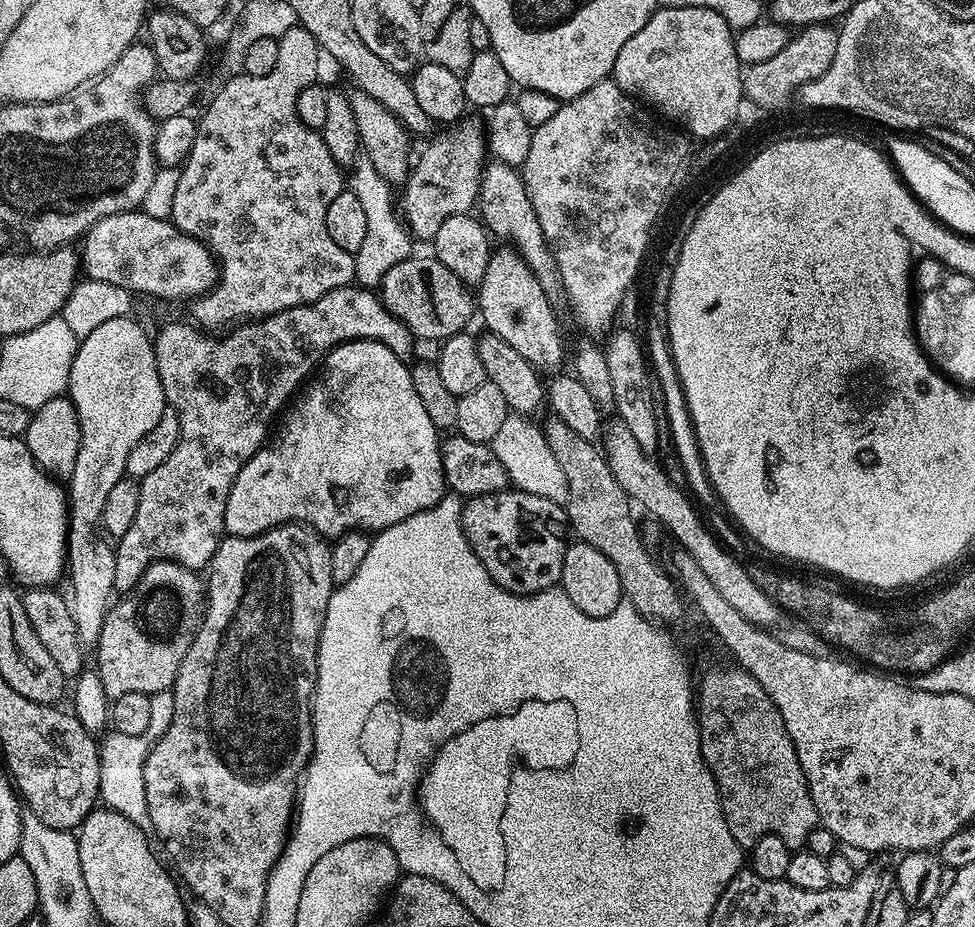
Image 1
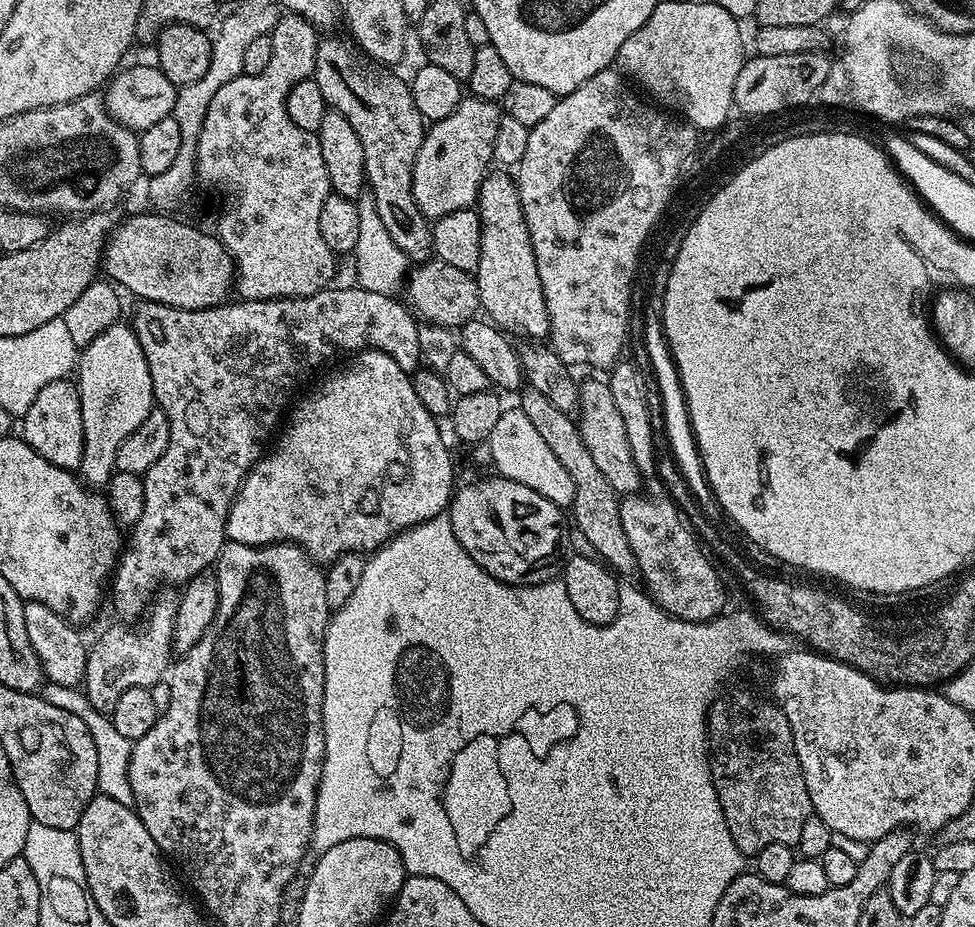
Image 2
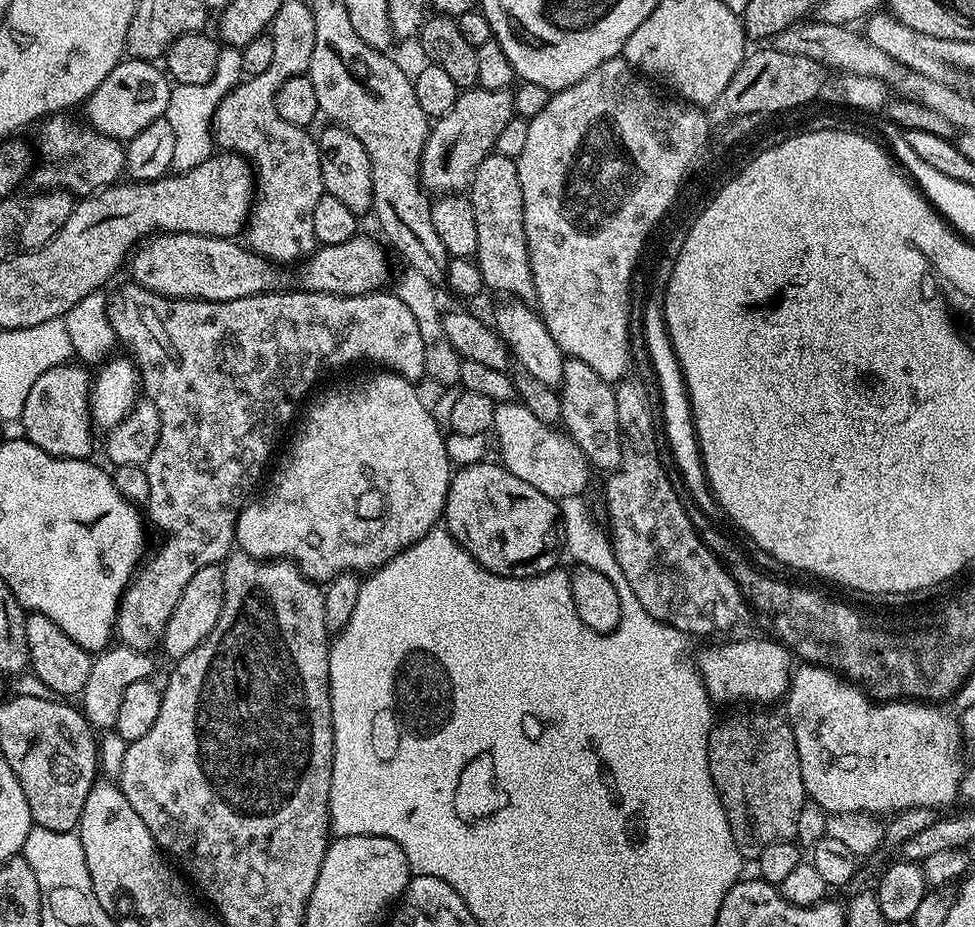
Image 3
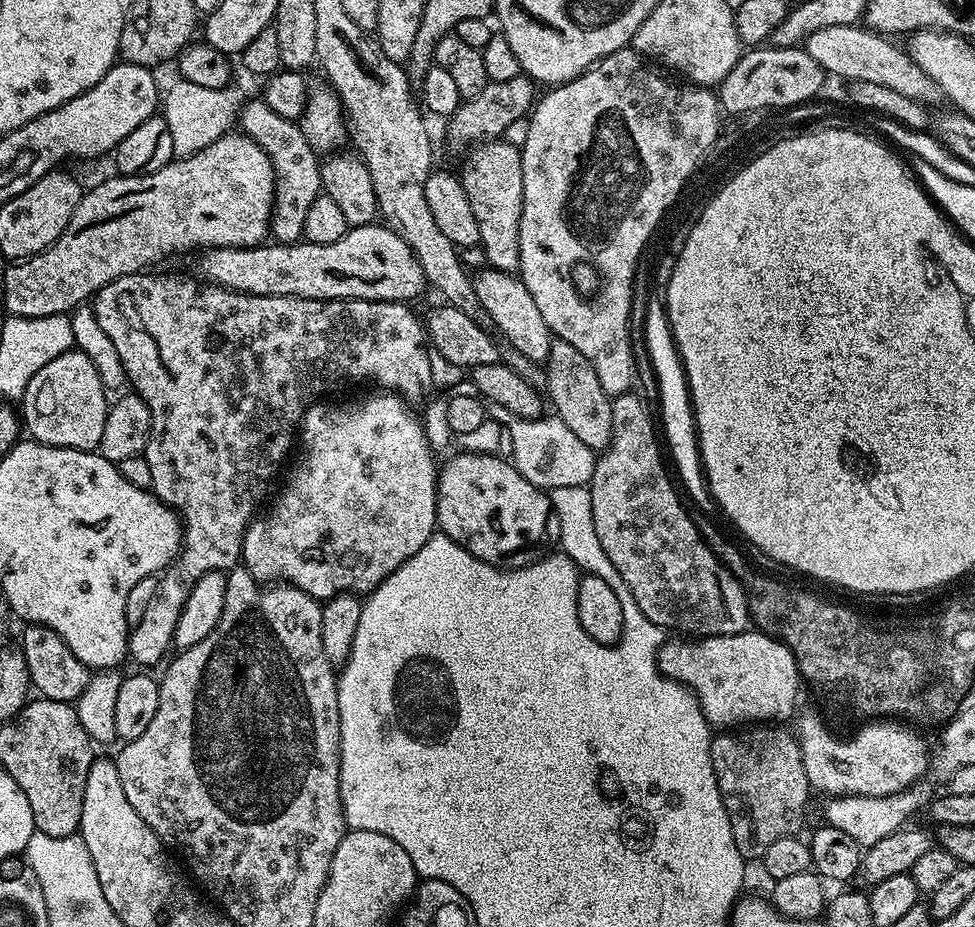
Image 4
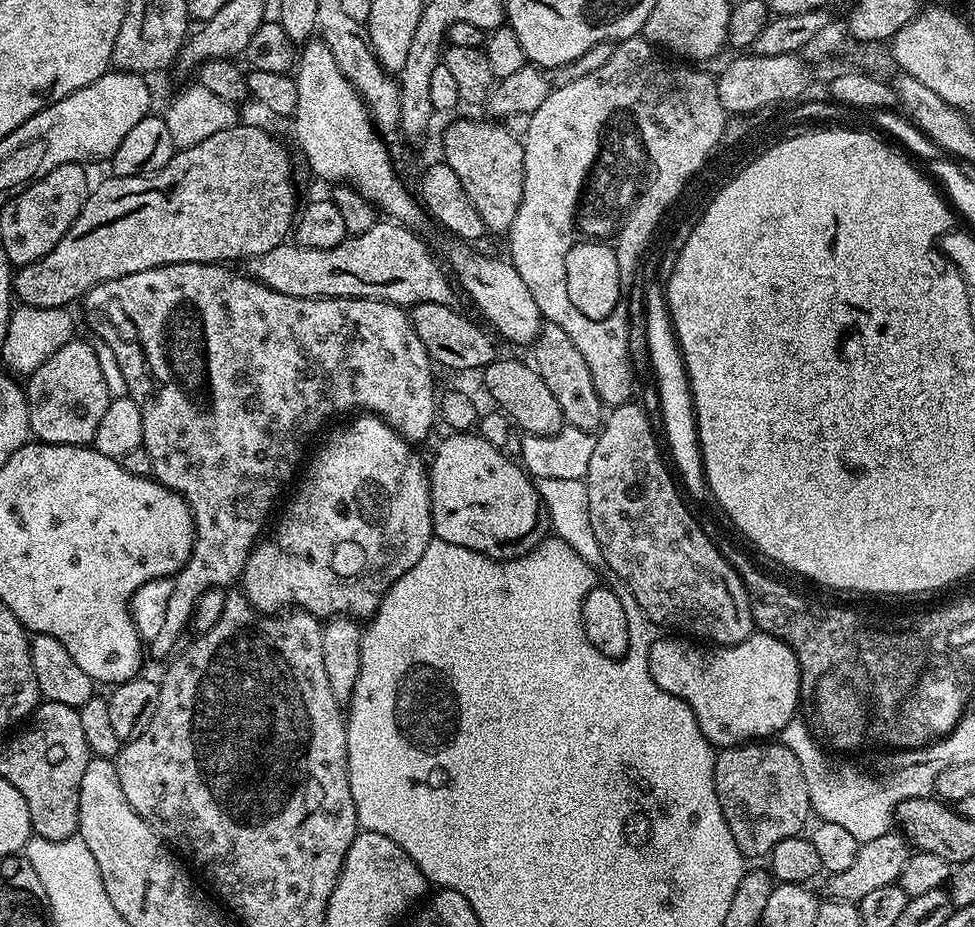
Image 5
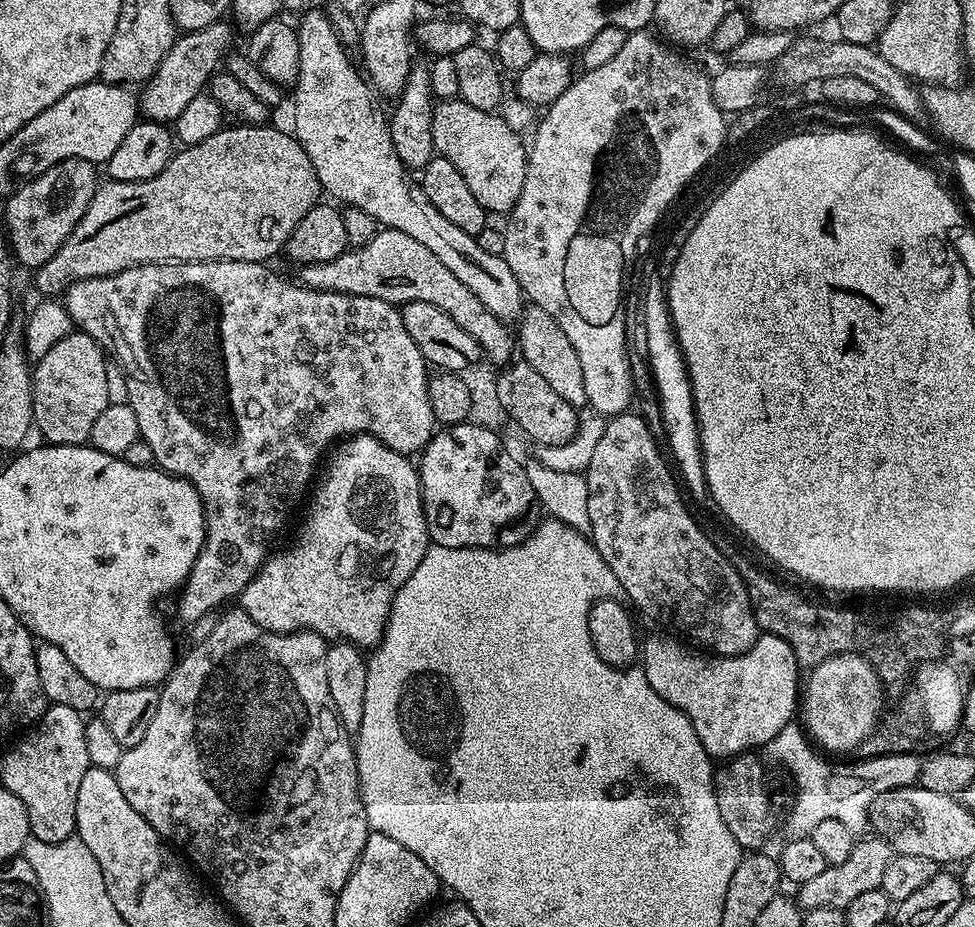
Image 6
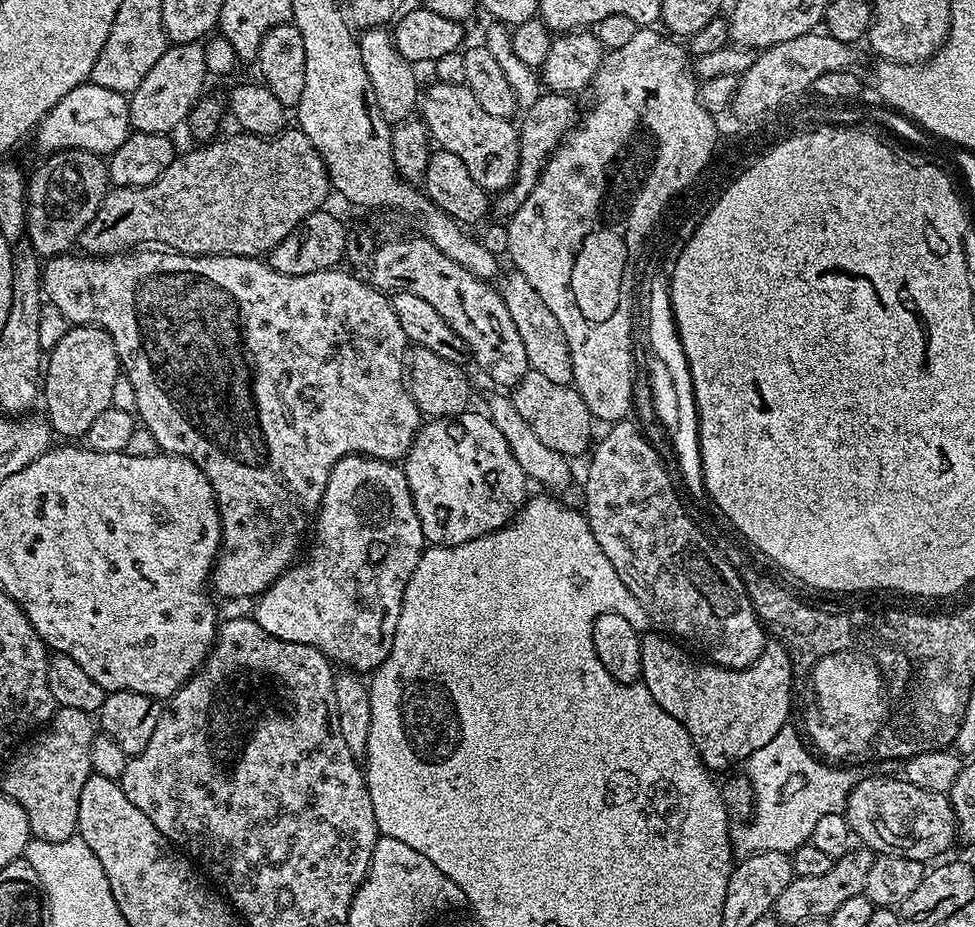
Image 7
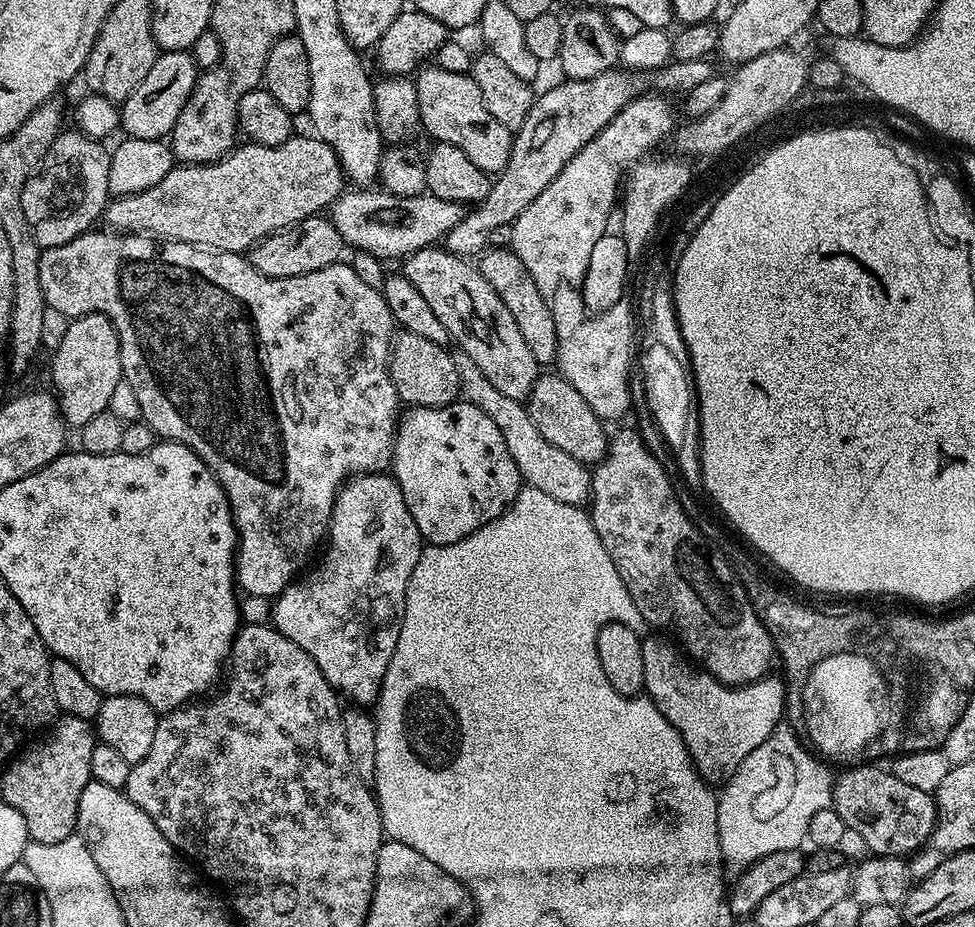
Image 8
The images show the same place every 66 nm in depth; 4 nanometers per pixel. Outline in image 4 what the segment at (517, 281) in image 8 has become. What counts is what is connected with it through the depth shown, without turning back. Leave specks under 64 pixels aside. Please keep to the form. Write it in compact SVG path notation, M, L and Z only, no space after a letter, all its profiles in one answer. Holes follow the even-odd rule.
M553 339L550 354L544 368L546 376L546 396L552 399L551 410L554 416L570 428L575 437L599 454L607 448L612 437L612 401L613 397L602 390L598 383L598 374L594 374L594 366L586 362L586 357L570 342Z

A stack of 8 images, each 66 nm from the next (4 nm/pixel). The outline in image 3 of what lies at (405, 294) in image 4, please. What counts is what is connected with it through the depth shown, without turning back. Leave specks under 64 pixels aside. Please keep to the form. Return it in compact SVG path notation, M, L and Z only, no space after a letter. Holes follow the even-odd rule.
M189 232L153 234L136 245L131 257L131 279L140 287L173 296L176 300L230 302L234 298L263 296L281 287L284 276L279 267L264 256L227 236L203 236ZM357 234L346 242L326 244L317 247L311 256L303 261L304 269L300 272L299 287L305 292L329 292L335 296L361 296L367 292L378 292L385 287L384 279L388 276L388 260L384 252L368 236Z

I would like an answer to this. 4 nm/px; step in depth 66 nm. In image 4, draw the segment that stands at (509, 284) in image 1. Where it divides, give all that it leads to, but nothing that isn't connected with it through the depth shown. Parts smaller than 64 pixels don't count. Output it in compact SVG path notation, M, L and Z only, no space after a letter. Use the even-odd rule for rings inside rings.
M497 138L475 145L463 160L464 169L459 169L458 175L466 190L466 198L470 198L470 206L474 209L479 246L485 251L487 267L515 273L520 266L520 223L524 205L520 149Z

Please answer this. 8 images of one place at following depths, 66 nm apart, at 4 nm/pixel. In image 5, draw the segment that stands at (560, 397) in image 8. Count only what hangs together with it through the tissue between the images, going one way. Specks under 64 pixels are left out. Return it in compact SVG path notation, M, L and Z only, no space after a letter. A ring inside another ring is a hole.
M497 358L482 369L484 388L496 399L496 404L529 436L548 436L560 431L566 424L558 398L550 394L550 386L542 382L540 373L531 363Z

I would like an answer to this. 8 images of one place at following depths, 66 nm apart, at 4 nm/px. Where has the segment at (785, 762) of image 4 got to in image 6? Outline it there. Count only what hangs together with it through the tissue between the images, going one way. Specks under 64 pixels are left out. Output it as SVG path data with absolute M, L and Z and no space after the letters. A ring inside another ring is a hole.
M745 754L731 757L724 769L715 773L718 810L722 813L730 834L739 842L741 849L760 850L776 828L776 812L772 809L772 796L768 793L768 772L759 755Z

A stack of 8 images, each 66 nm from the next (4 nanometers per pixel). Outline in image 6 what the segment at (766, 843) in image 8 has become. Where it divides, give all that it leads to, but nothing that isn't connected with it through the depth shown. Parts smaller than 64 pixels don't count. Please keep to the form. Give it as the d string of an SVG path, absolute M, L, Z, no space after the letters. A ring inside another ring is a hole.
M796 722L785 726L768 743L766 752L792 775L796 783L796 797L792 800L792 813L788 816L788 828L793 837L811 837L814 826L818 826L818 822L826 822L826 818L838 818L838 822L846 822L852 832L863 833L863 828L867 829L870 824L874 798L895 788L913 787L920 779L922 763L921 757L916 754L894 754L840 762L844 764L831 768L823 760L825 757L810 743L804 728Z

